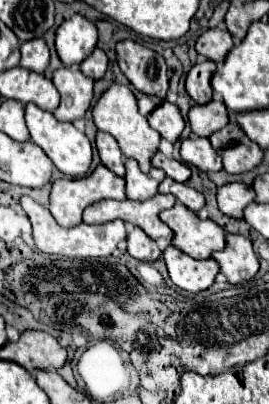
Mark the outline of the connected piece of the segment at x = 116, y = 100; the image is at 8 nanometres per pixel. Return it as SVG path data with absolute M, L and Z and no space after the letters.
M112 85L112 87L98 99L92 115L94 115L94 123L96 123L98 131L110 133L110 135L118 141L122 153L124 153L126 157L134 157L134 159L138 161L140 171L144 171L144 173L150 171L150 167L152 167L150 159L152 159L154 153L158 151L160 135L148 125L148 119L138 111L136 97L134 97L134 93L132 93L128 87L124 87L124 85Z

